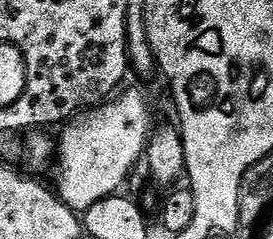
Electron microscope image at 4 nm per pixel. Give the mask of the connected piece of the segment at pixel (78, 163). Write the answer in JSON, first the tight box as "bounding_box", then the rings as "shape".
{"bounding_box":[56,90,152,212],"shape":[[[138,90],[121,94],[75,114],[61,127],[62,139],[56,142],[56,193],[75,212],[85,212],[92,204],[117,195],[134,165],[143,161],[152,133],[150,106]]]}

